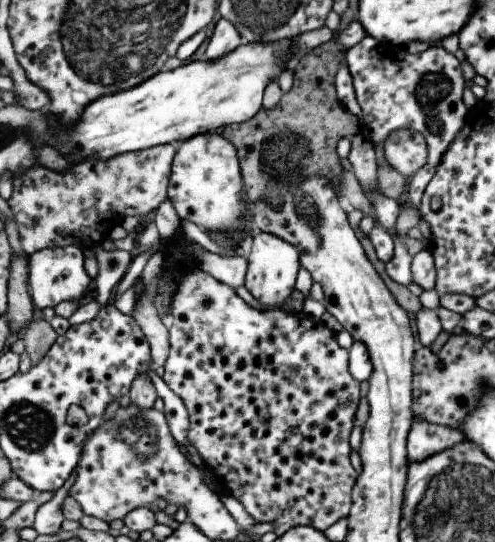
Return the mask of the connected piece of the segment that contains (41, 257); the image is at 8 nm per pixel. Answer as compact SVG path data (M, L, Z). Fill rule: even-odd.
M77 246L45 248L28 256L28 286L37 312L54 308L61 302L82 303L93 295L89 289L91 277L84 268L84 250Z

